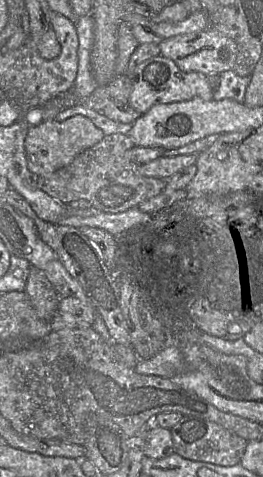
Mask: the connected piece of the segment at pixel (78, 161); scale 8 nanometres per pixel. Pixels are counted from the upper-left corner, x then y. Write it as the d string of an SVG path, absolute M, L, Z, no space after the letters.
M127 134L105 135L103 140L83 151L67 166L48 176L39 176L38 187L52 198L66 205L79 199L85 199L100 212L115 214L138 207L141 202L160 194L166 186L166 179L145 177L138 173L137 167L142 164L133 164L125 158L126 151L134 146L133 140Z

